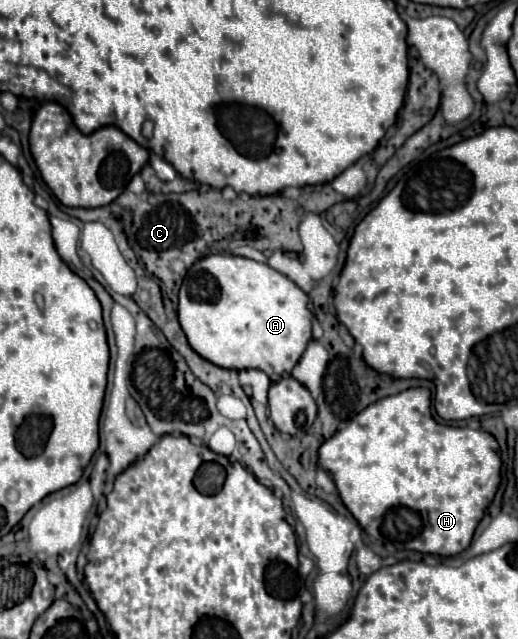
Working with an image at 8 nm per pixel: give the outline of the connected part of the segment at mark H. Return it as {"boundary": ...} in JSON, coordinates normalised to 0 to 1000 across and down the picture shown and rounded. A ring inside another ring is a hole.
{"boundary":[[[790,607],[763,620],[728,626],[724,632],[716,632],[716,638],[705,638],[662,673],[654,673],[643,685],[635,685],[616,704],[616,729],[627,732],[643,745],[643,751],[651,757],[651,770],[658,770],[662,789],[674,795],[674,801],[685,808],[685,814],[697,820],[697,826],[716,842],[724,842],[739,851],[759,851],[763,858],[786,858],[786,861],[805,861],[805,864],[820,864],[820,867],[875,870],[875,867],[894,864],[909,851],[909,842],[913,842],[913,833],[917,833],[925,814],[936,808],[936,798],[944,795],[948,782],[959,773],[959,764],[967,757],[967,714],[959,704],[963,704],[963,695],[959,695],[956,682],[936,673],[847,664],[832,648],[832,613],[824,607]]]}

